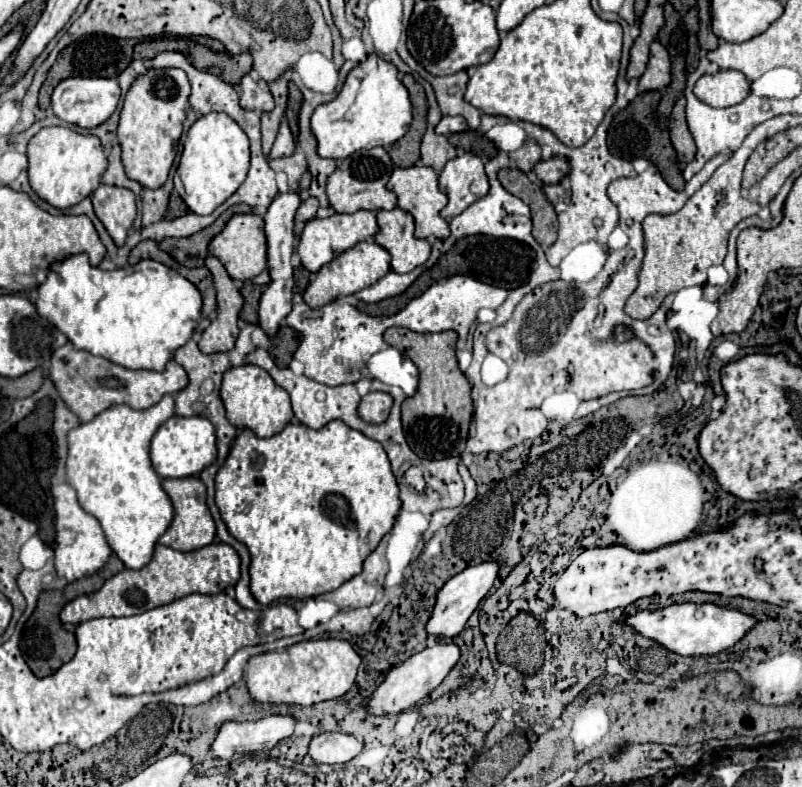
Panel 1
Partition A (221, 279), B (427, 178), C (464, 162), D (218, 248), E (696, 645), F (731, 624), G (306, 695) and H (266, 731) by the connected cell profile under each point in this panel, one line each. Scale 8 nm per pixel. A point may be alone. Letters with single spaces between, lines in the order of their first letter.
A
B
C
D
E F
G
H

